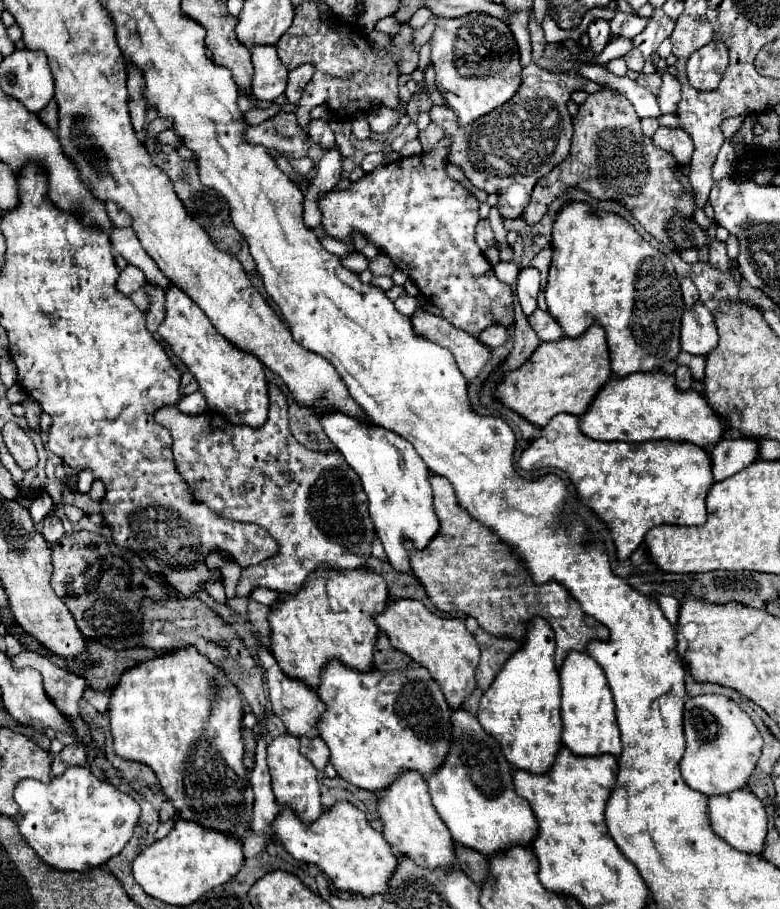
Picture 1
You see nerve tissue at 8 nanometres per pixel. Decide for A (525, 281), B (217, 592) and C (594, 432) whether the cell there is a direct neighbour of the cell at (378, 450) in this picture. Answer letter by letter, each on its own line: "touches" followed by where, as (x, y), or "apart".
A: apart
B: apart
C: apart

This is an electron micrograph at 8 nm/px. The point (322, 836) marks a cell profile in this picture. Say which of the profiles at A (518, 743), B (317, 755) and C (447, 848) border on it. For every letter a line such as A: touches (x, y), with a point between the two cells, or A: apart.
A: apart
B: apart
C: touches (388, 843)

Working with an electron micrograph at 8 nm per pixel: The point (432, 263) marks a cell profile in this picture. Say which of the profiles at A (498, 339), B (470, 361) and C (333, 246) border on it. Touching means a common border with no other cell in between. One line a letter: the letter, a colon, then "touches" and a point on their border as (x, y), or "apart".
A: touches (492, 325)
B: touches (457, 327)
C: touches (340, 239)

